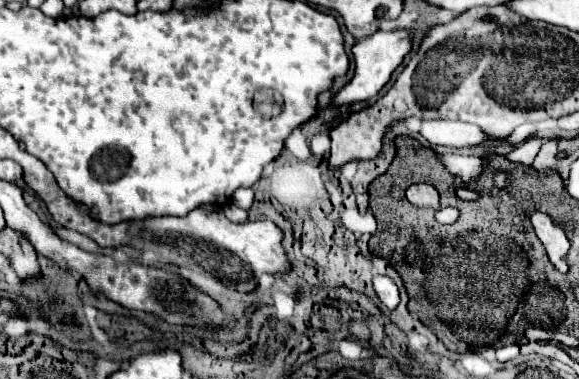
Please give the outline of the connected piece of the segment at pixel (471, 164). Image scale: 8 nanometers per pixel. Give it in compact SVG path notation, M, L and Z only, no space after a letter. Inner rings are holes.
M457 147L439 149L439 159L447 165L447 169L453 175L461 177L463 183L477 179L481 175L481 167L485 163L481 157L471 157L467 153L469 153L469 149L465 149L465 147L461 147L461 149L457 149Z

